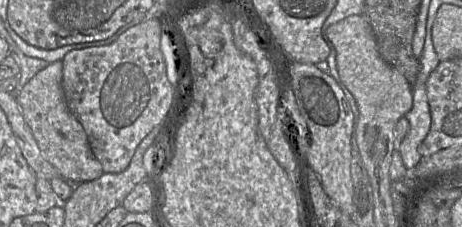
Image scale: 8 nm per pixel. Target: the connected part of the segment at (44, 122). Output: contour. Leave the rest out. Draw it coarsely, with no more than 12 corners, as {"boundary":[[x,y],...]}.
{"boundary":[[62,61],[16,92],[40,151],[73,185],[104,174],[62,89]]}

